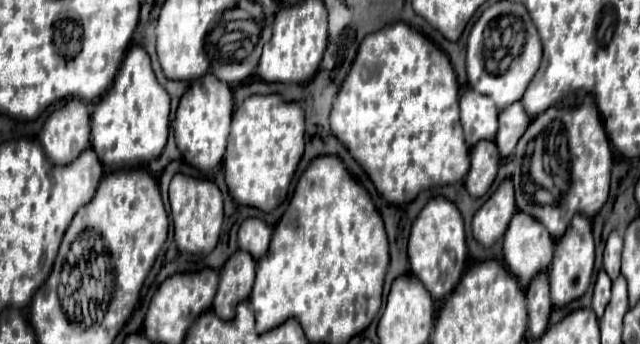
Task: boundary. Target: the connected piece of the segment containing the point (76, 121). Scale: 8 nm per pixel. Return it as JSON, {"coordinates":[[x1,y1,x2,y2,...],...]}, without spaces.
{"coordinates":[[73,98,47,118,39,142,49,162,69,164,89,148,89,132,89,110]]}

